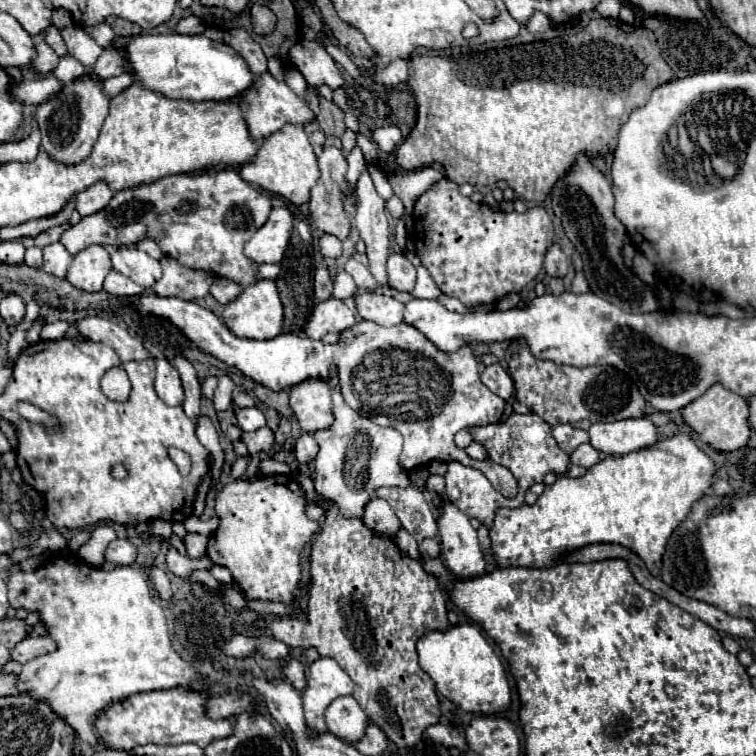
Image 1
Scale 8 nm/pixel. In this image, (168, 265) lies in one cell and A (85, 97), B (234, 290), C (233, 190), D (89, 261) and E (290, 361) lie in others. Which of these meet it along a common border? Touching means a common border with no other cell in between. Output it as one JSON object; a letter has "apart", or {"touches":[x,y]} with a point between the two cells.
{"A":"apart","B":{"touches":[211,285]},"C":{"touches":[190,266]},"D":"apart","E":{"touches":[171,296]}}

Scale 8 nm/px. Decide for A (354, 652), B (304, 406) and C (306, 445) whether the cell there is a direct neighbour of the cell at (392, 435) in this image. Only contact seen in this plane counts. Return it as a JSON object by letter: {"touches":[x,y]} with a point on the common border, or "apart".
{"A":{"touches":[342,512]},"B":{"touches":[332,408]},"C":{"touches":[317,446]}}

